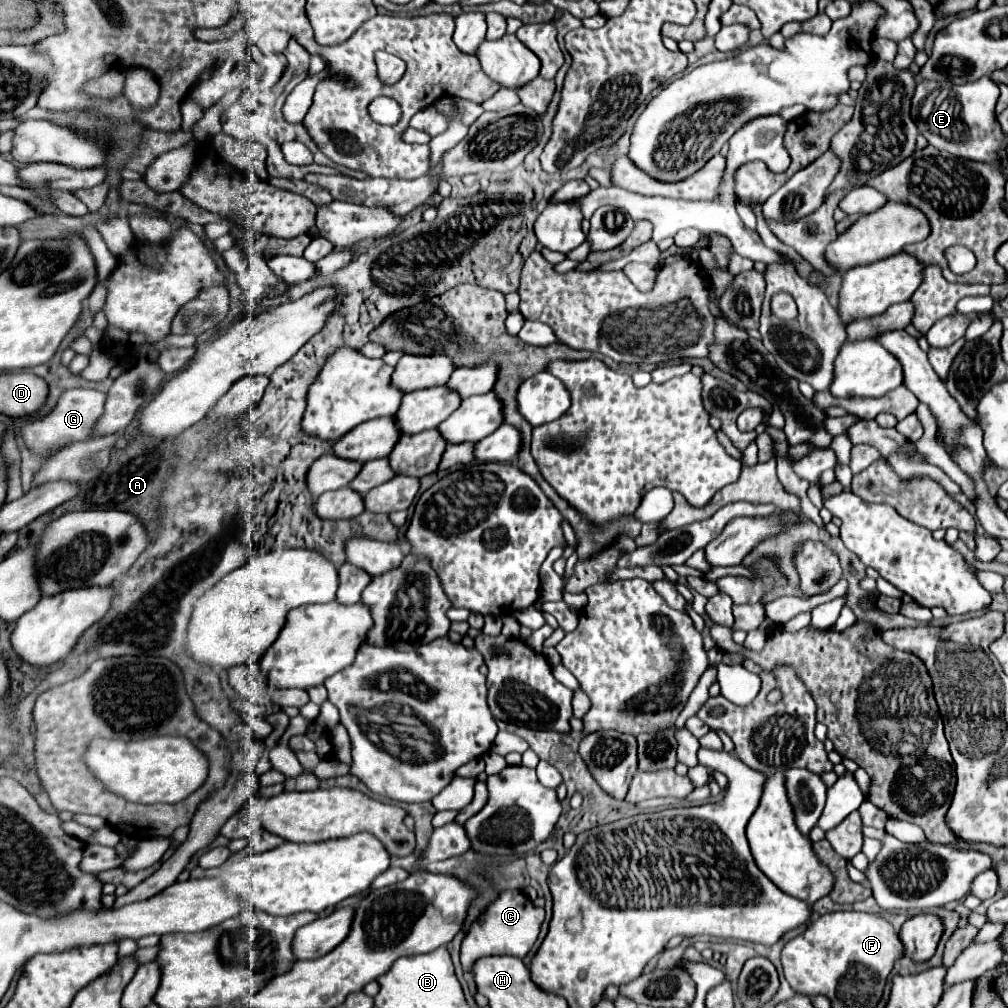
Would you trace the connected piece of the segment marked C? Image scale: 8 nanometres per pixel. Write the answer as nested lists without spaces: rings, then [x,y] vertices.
[[[502,891],[500,897],[486,909],[476,923],[472,923],[466,939],[462,941],[460,963],[464,971],[472,971],[472,965],[480,957],[488,955],[516,955],[524,957],[538,939],[540,925],[544,921],[544,909],[534,907],[522,891]]]

